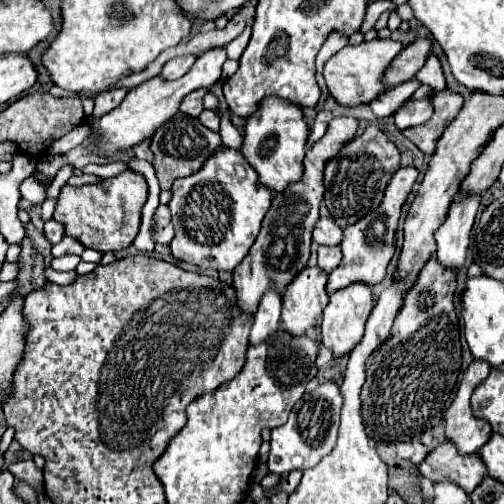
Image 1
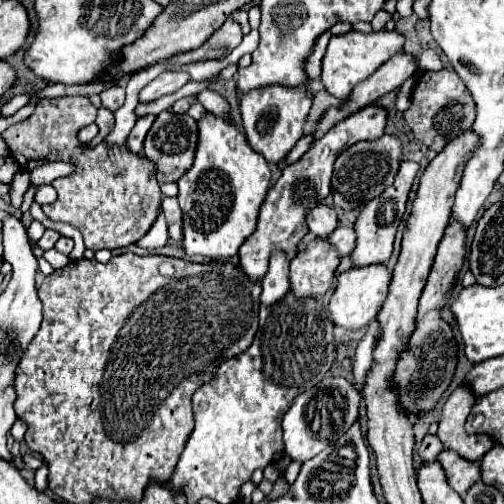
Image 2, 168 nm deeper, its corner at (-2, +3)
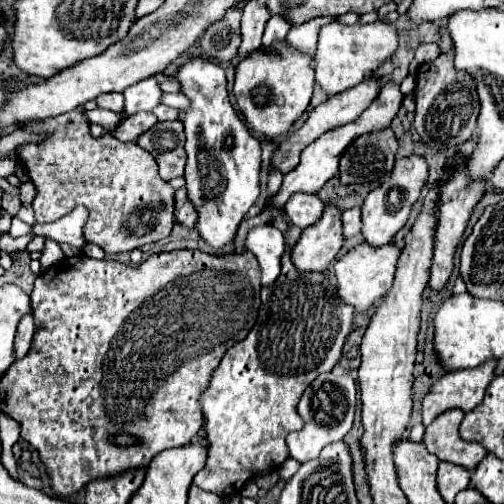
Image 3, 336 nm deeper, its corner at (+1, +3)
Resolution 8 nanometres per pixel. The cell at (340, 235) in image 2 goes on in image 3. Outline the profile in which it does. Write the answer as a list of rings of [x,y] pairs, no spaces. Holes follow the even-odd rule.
[[[352,207],[352,209],[346,209],[342,213],[342,223],[344,223],[344,237],[354,237],[360,233],[360,227],[362,227],[362,213],[360,213],[360,207]]]

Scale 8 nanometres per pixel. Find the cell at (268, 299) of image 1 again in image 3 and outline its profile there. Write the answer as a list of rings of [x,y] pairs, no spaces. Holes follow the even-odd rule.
[[[272,225],[252,227],[246,237],[246,249],[252,251],[262,269],[262,285],[274,283],[280,271],[280,259],[284,251],[284,235]]]

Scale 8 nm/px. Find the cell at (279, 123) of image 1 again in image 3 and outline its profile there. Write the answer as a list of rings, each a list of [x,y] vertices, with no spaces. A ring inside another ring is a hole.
[[[274,41],[270,49],[274,53],[254,51],[242,59],[236,65],[234,81],[234,97],[248,127],[266,139],[274,139],[290,129],[290,125],[306,111],[314,87],[310,55],[292,49],[286,41]]]

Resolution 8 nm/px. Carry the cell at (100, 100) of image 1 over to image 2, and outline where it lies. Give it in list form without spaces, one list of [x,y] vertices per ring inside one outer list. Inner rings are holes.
[[[117,85],[117,87],[111,87],[111,89],[105,89],[101,93],[101,103],[105,109],[109,111],[115,111],[123,105],[125,101],[125,87],[123,85]]]

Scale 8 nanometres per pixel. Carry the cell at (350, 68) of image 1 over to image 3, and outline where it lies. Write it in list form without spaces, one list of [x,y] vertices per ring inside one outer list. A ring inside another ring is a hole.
[[[376,19],[374,23],[356,23],[356,25],[342,25],[342,23],[330,23],[320,29],[318,47],[314,53],[314,73],[316,81],[328,95],[342,93],[358,83],[378,67],[378,63],[384,63],[390,59],[390,55],[396,53],[398,47],[398,35],[394,25]]]

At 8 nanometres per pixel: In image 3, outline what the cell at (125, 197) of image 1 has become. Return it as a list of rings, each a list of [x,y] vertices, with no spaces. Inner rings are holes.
[[[80,109],[68,111],[66,115],[58,115],[54,119],[44,119],[42,123],[28,123],[24,129],[30,131],[48,131],[50,139],[34,145],[20,147],[20,163],[28,169],[30,179],[36,187],[36,197],[32,201],[36,221],[52,223],[60,217],[68,215],[76,205],[84,205],[88,209],[88,221],[84,225],[84,237],[90,243],[100,245],[106,253],[132,251],[146,243],[160,241],[170,235],[174,227],[174,187],[160,179],[156,159],[140,149],[136,143],[122,143],[114,139],[110,133],[100,135],[98,139],[90,135],[90,127]]]

